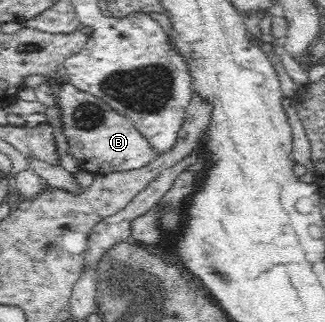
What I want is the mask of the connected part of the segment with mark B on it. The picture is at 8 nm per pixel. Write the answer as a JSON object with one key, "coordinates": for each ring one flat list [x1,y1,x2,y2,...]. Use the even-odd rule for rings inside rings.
{"coordinates":[[70,82,60,85,60,107,63,135,68,141,68,153,80,168,96,175,127,172,144,167,157,155,149,141,134,128,130,119,119,115,103,99,80,91]]}

